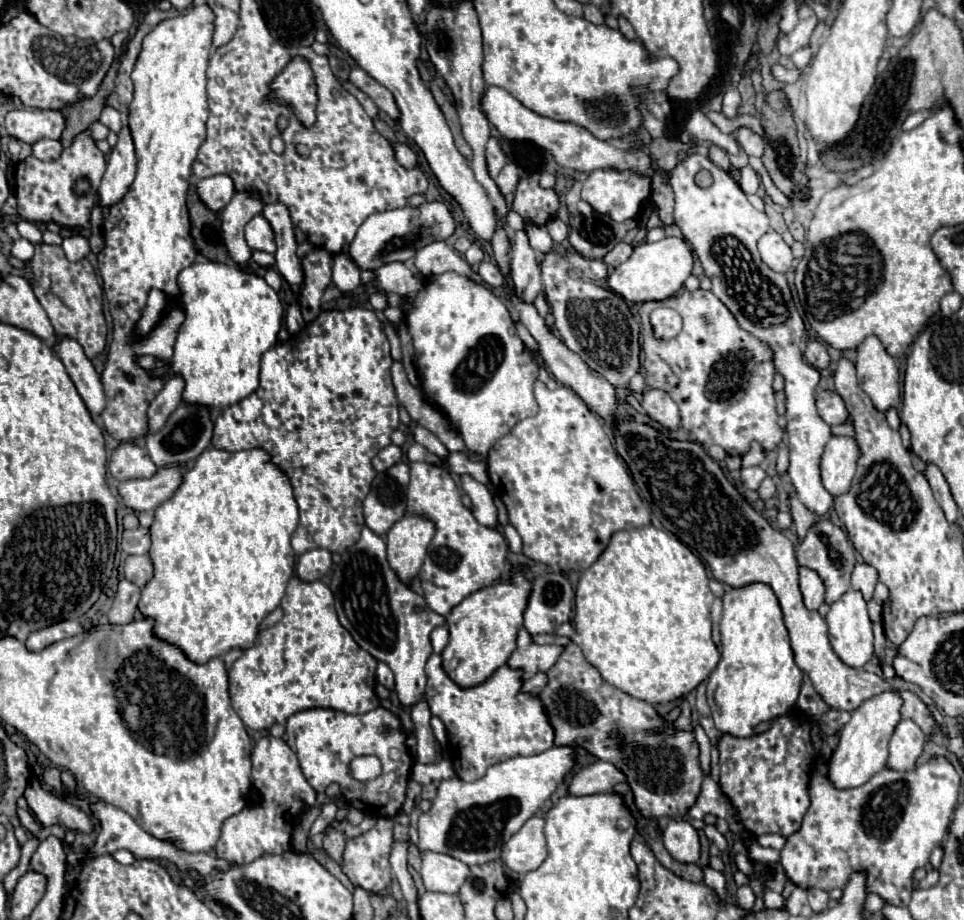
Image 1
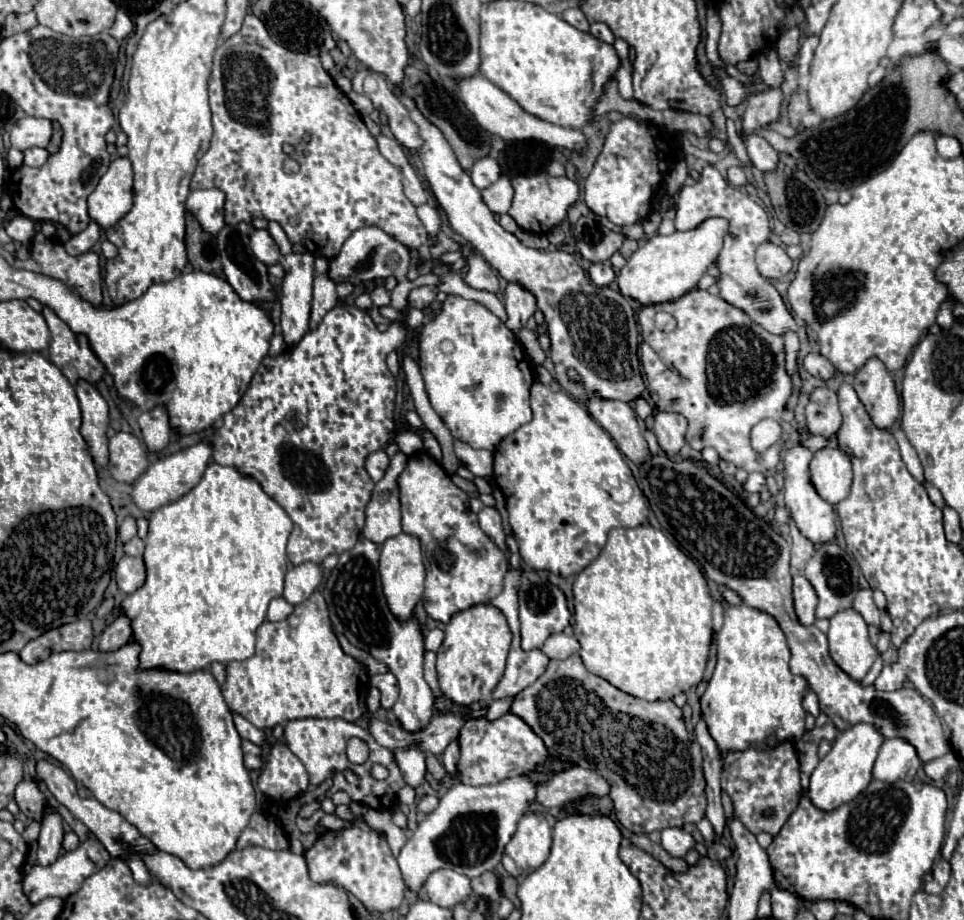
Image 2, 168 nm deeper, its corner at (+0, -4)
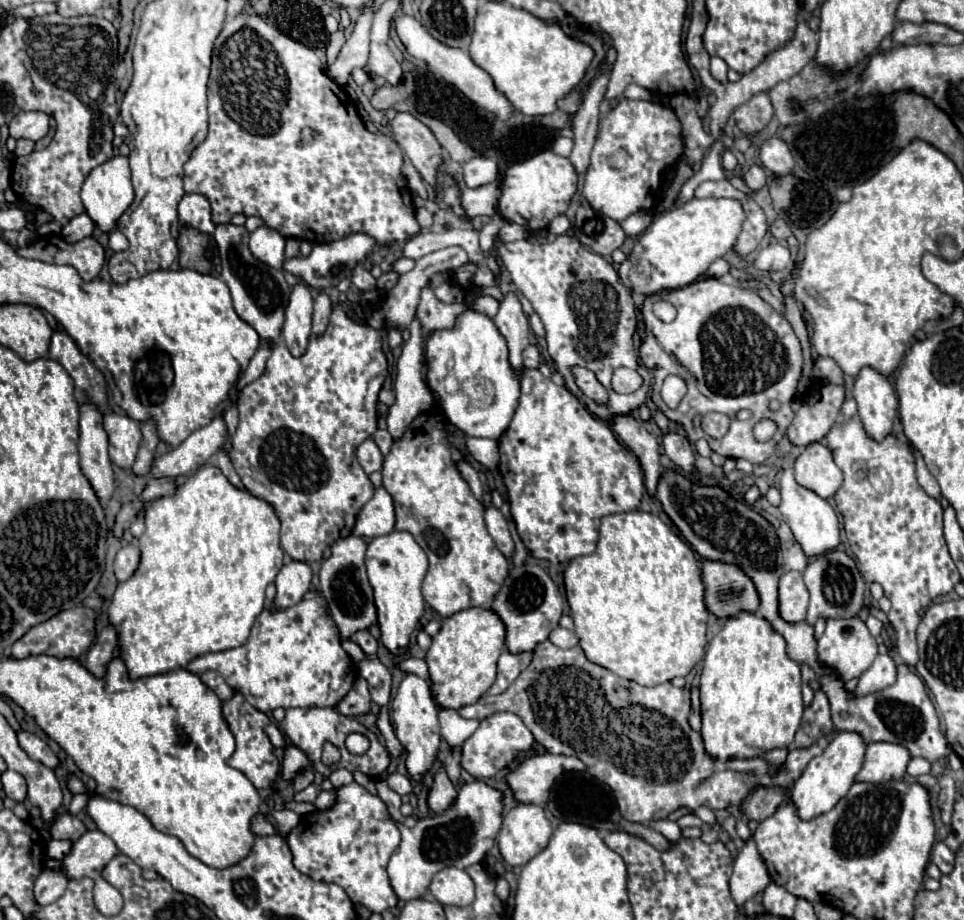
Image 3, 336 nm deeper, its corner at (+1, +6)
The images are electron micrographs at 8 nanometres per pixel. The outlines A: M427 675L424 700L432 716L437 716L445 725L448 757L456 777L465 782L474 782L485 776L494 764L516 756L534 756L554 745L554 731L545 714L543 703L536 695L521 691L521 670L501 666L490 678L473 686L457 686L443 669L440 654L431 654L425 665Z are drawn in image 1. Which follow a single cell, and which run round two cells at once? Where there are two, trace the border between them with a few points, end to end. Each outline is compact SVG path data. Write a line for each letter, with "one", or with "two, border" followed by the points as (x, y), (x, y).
A: one

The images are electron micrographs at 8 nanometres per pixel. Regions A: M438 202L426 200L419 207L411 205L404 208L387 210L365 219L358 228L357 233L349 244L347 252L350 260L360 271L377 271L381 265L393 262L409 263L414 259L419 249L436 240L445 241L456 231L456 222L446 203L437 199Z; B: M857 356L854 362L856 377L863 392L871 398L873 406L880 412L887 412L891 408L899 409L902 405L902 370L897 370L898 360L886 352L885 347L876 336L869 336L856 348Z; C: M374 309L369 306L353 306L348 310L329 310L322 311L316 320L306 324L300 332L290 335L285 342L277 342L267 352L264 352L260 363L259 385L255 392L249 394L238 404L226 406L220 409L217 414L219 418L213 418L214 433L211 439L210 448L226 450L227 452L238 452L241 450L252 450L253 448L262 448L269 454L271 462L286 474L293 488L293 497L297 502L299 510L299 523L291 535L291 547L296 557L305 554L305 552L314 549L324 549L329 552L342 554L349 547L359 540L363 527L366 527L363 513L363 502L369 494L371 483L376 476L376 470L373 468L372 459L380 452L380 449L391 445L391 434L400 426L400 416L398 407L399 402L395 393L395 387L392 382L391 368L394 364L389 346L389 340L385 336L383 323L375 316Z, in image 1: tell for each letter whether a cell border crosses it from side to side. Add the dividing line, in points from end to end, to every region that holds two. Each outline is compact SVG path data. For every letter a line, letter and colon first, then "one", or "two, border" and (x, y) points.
A: one
B: one
C: one

